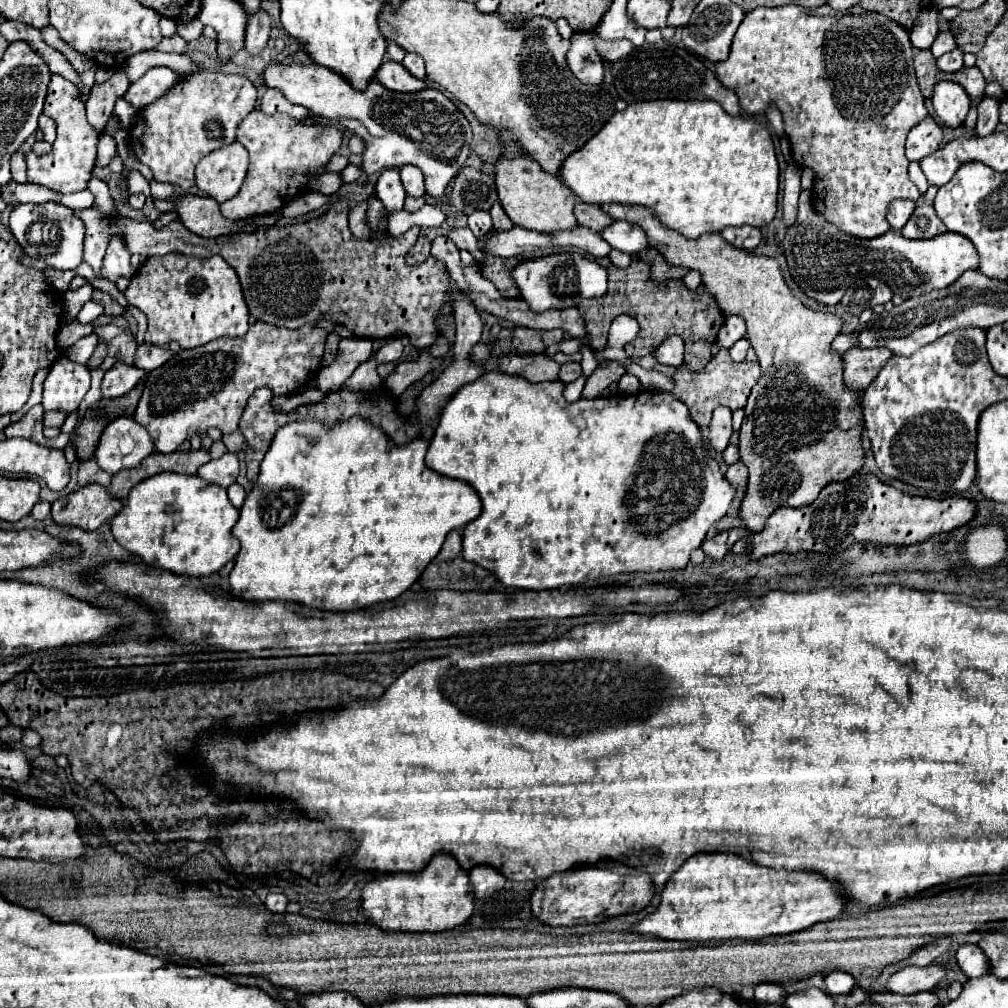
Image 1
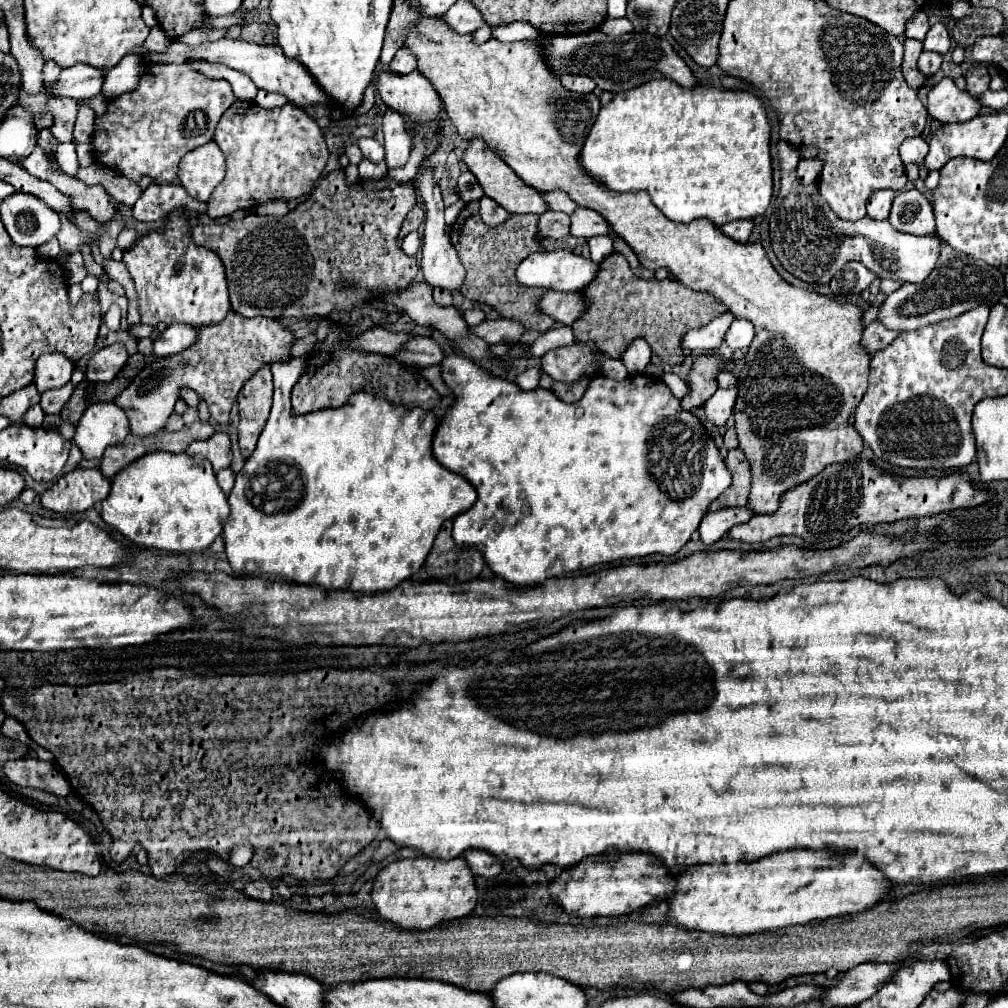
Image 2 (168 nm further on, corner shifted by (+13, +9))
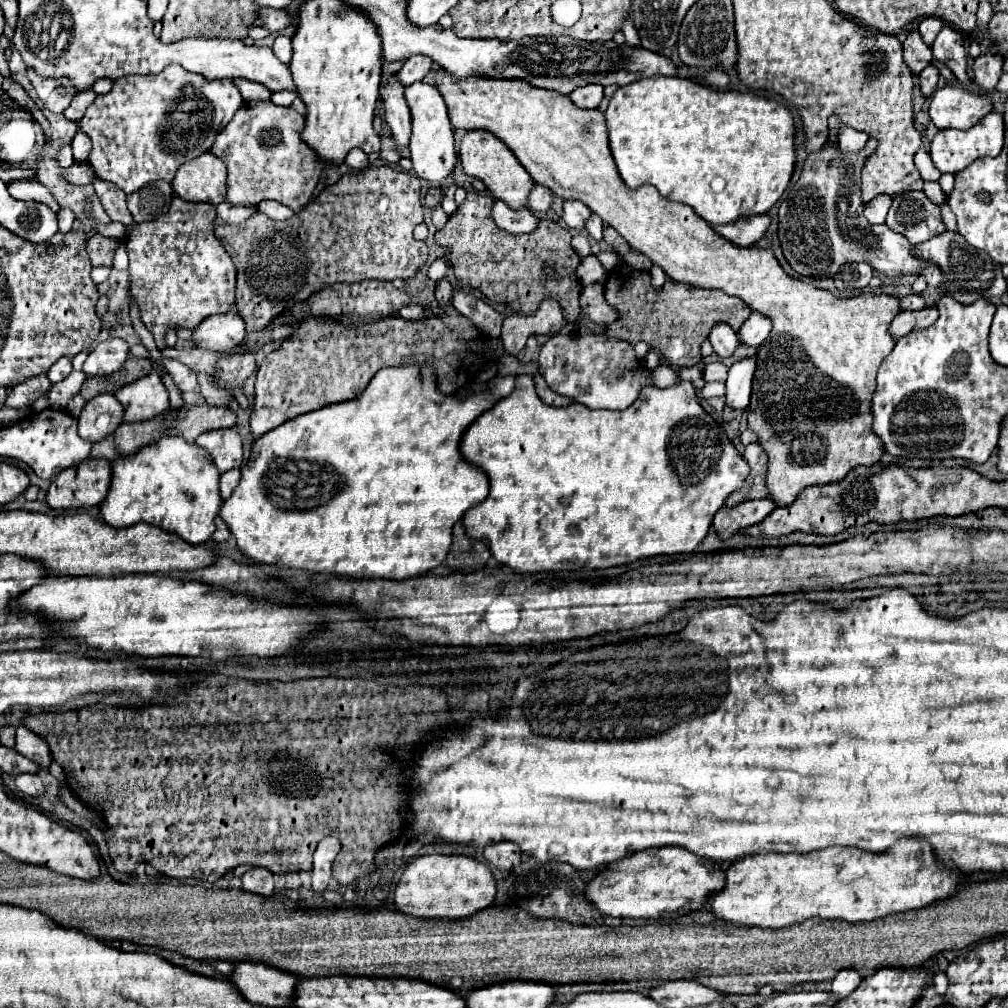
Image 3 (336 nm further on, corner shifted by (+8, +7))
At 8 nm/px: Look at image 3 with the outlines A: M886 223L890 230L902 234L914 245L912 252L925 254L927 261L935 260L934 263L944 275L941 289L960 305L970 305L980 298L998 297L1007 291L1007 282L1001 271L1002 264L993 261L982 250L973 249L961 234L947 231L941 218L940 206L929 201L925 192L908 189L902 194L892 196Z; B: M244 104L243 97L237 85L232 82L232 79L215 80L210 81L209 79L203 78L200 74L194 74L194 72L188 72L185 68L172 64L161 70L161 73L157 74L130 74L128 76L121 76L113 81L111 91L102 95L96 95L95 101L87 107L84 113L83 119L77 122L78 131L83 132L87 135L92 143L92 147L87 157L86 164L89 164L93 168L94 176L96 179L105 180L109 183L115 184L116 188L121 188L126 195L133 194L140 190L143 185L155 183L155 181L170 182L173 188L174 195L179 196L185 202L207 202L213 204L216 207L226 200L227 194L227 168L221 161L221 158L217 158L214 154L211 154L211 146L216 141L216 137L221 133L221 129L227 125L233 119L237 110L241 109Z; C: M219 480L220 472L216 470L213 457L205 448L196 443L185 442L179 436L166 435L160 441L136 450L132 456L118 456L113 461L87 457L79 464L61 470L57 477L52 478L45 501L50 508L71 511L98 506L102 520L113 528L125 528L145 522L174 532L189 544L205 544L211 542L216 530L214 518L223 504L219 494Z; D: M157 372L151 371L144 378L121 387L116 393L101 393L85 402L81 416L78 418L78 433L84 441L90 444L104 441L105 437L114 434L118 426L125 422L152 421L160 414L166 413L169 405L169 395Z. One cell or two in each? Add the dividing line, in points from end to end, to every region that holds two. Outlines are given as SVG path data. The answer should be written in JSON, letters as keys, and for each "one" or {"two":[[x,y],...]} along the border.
{"A":{"two":[[946,231],[930,238],[914,245]]},"B":{"two":[[209,151],[204,151],[183,163],[176,170],[171,182]]},"C":{"two":[[112,461],[108,490],[104,498],[97,505]]},"D":{"two":[[114,393],[114,397],[122,407],[124,420]]}}

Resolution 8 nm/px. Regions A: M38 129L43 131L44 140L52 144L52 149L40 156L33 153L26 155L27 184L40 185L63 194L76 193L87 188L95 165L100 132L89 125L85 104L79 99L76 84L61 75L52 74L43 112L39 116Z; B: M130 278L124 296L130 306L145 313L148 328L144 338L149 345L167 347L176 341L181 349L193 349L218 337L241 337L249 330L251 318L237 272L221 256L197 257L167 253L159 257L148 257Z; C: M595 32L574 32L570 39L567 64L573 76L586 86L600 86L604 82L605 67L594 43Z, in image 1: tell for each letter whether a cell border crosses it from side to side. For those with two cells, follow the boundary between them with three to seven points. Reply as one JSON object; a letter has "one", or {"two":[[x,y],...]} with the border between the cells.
{"A":{"two":[[43,112],[48,114],[55,123],[55,138],[52,143]]},"B":"one","C":"one"}

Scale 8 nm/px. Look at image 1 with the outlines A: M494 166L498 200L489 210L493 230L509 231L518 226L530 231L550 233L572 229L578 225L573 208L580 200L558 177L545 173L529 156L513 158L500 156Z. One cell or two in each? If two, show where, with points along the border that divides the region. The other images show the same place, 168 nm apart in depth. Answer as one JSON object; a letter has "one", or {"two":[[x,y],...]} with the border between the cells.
{"A":{"two":[[498,199],[506,215],[516,225]]}}

